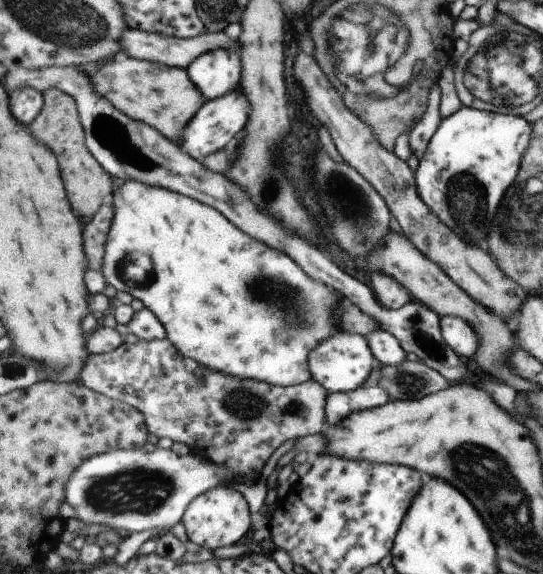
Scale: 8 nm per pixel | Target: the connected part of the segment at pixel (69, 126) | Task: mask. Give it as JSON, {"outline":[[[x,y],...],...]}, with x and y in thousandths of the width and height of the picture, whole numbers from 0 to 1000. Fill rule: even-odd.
{"outline":[[[94,153],[81,160],[81,183],[76,199],[61,213],[61,237],[90,254],[105,270],[112,303],[120,307],[127,348],[134,366],[158,383],[168,383],[182,369],[190,354],[204,347],[214,329],[212,310],[201,303],[158,253],[158,230],[149,216],[142,176],[127,162],[109,153]]]}

